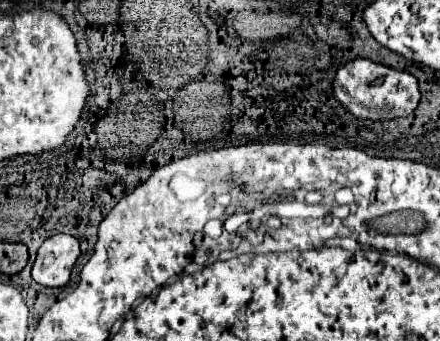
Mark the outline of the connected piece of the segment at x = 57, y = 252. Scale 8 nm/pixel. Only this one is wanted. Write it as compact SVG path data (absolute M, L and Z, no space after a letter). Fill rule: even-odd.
M54 235L46 239L38 249L32 279L44 287L64 287L70 281L78 255L80 245L72 235Z

